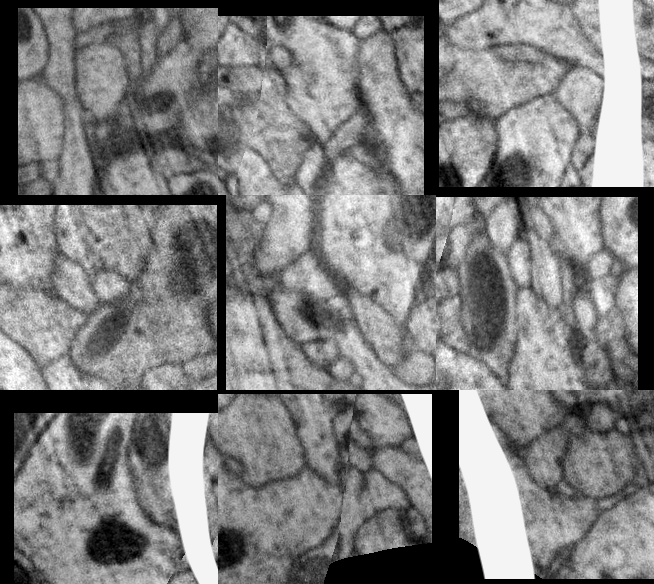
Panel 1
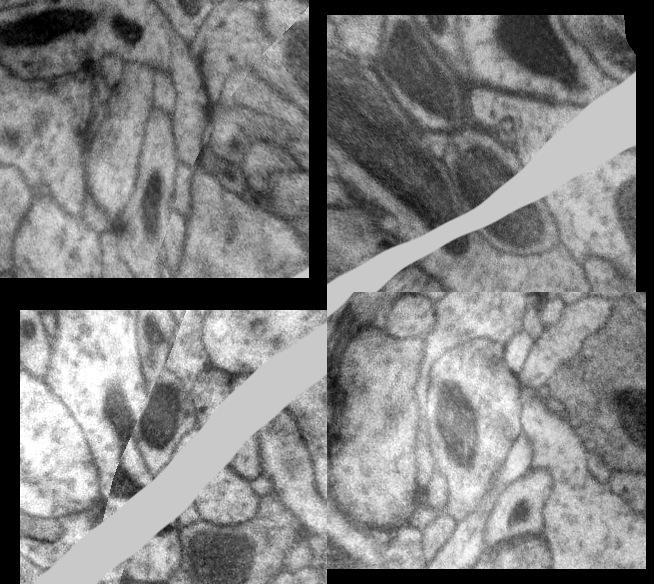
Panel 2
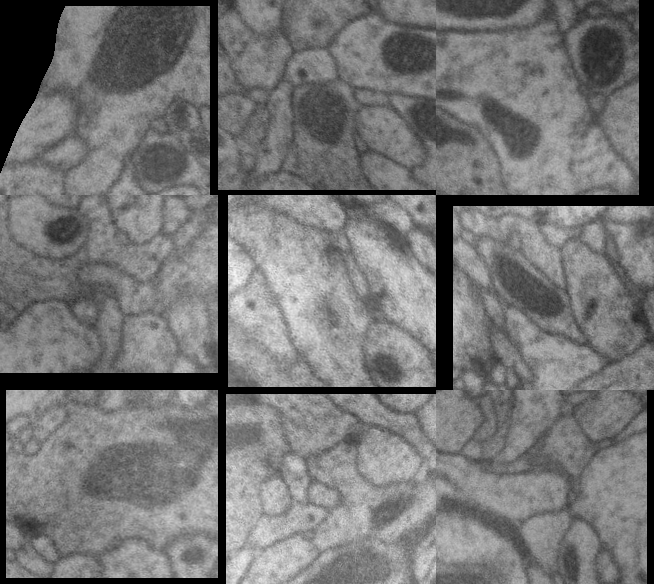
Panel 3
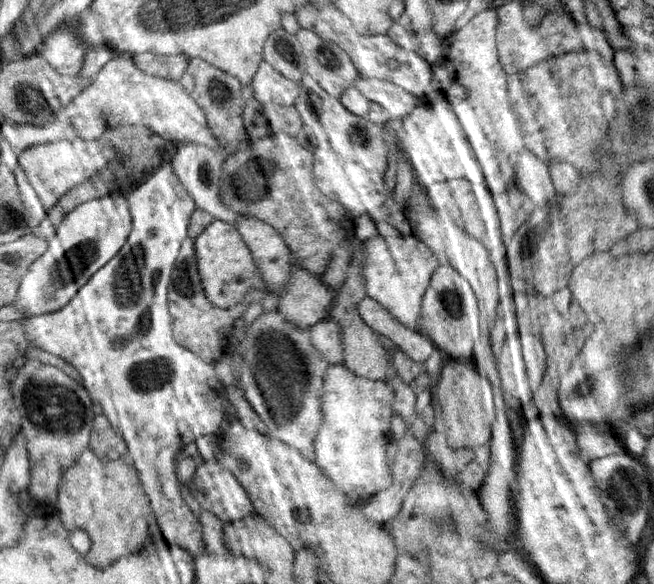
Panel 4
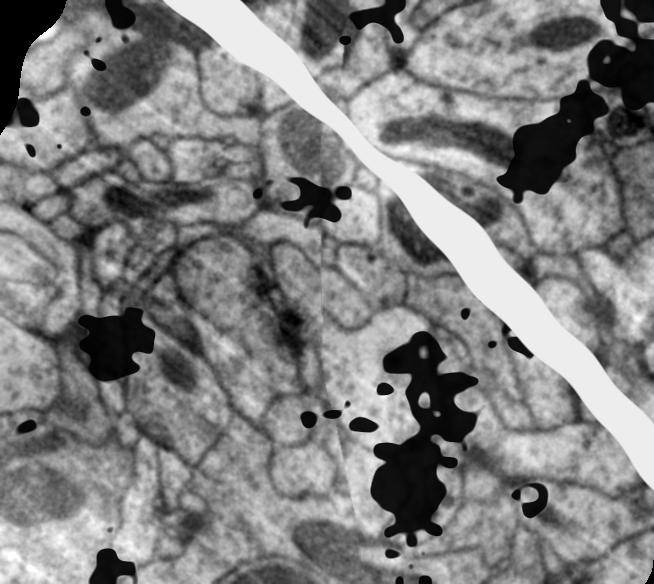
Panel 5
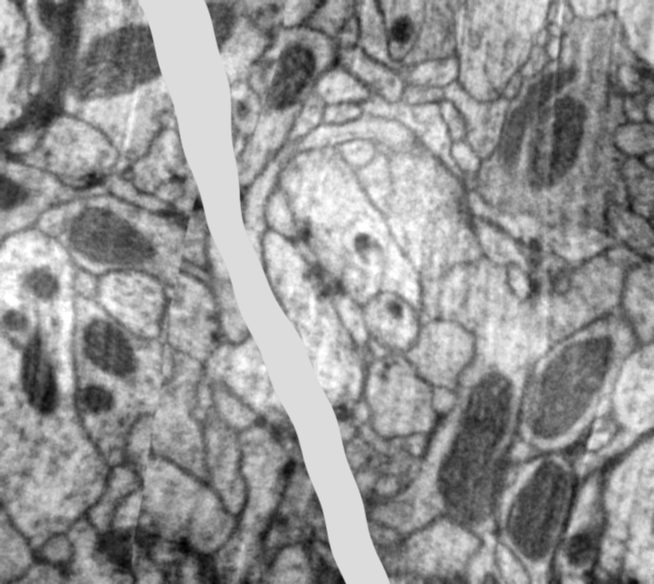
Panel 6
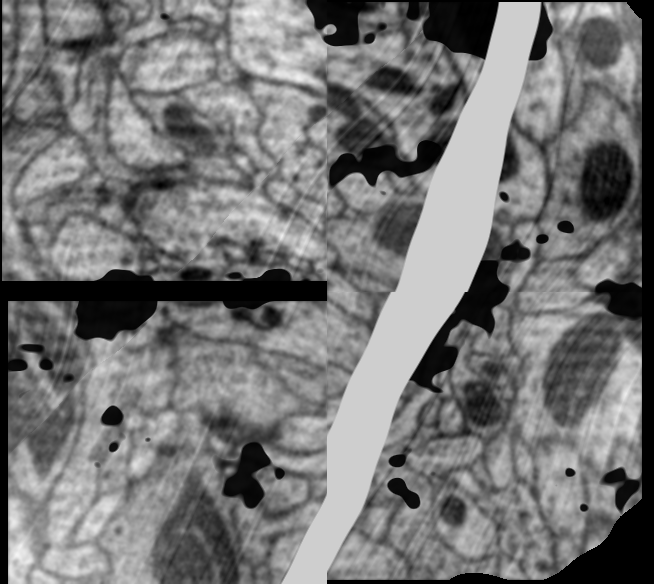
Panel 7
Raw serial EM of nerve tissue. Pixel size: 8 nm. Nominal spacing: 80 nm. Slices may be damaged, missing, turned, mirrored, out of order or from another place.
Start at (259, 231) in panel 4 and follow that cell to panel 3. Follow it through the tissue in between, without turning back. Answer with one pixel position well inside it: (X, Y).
(395, 183)

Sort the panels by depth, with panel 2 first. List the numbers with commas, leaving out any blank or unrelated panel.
2, 5, 6, 7, 3, 1, 4

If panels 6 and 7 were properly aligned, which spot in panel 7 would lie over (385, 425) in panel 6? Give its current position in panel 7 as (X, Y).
(86, 220)

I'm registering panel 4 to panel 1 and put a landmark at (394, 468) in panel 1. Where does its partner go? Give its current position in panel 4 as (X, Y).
(237, 545)

